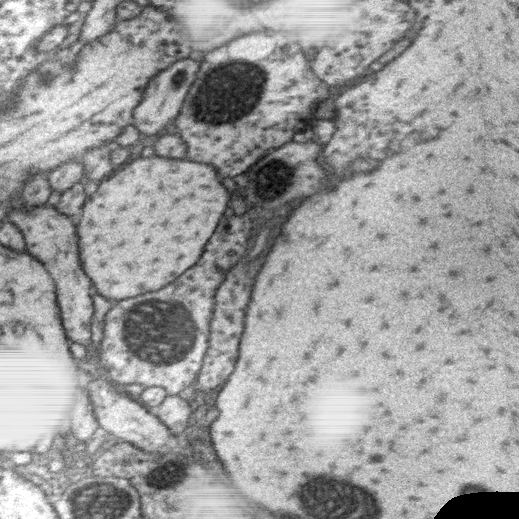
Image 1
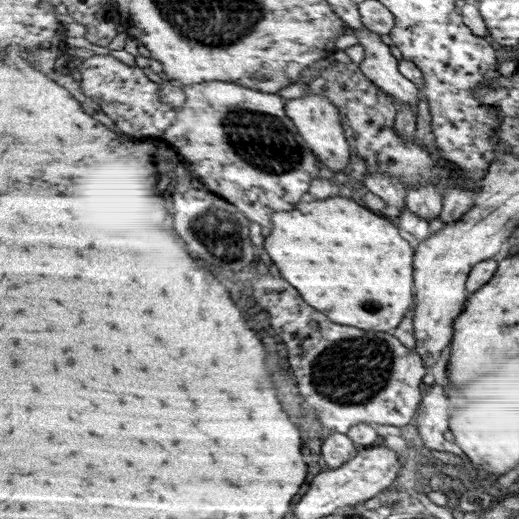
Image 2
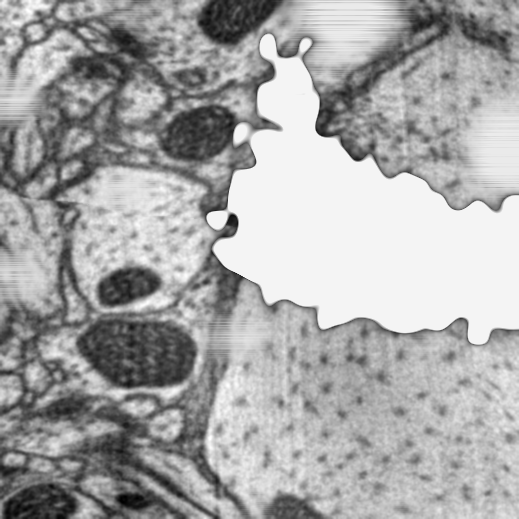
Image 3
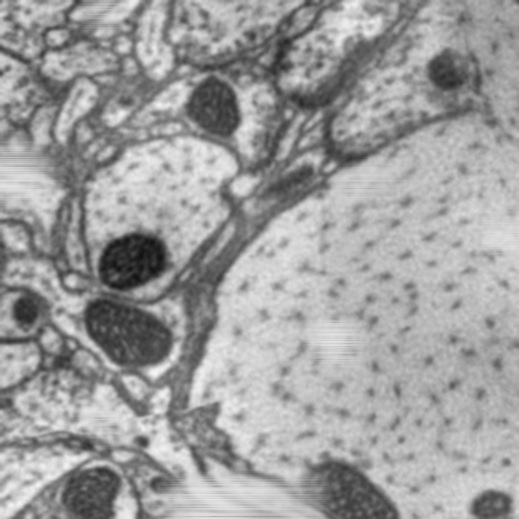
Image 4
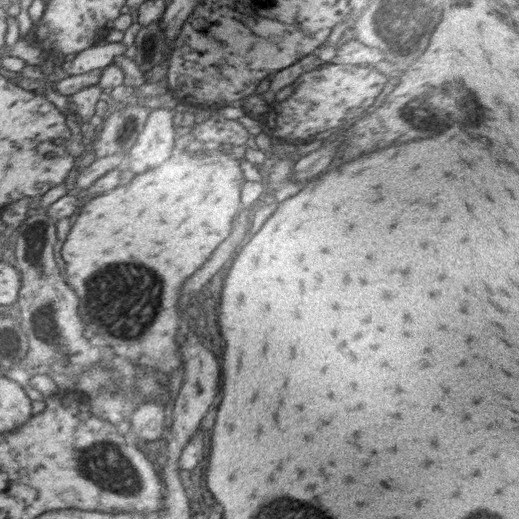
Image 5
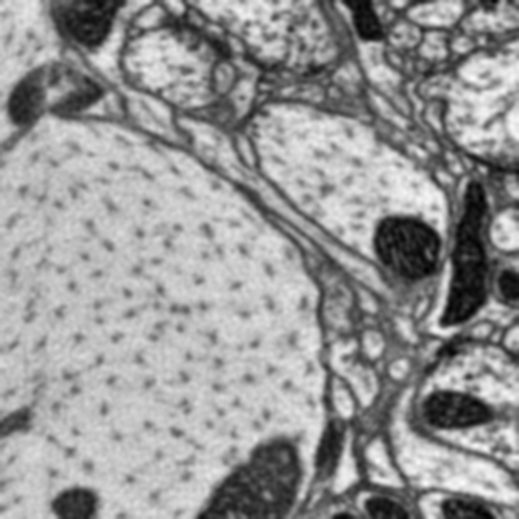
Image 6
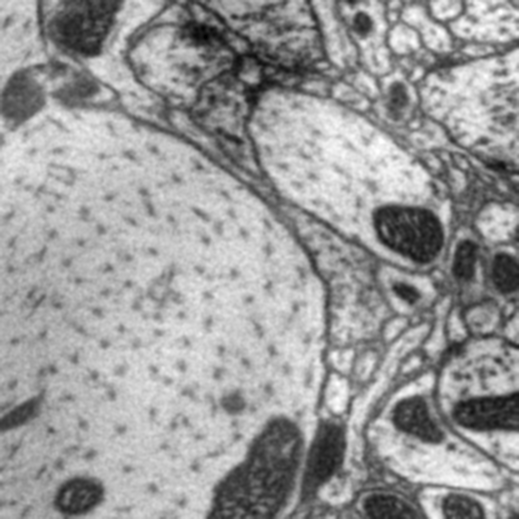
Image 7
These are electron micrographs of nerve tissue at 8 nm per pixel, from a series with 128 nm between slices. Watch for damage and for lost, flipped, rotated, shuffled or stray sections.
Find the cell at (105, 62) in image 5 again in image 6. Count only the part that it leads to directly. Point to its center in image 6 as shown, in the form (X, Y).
(444, 14)

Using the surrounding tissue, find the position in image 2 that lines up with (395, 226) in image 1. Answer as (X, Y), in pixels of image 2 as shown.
(100, 293)

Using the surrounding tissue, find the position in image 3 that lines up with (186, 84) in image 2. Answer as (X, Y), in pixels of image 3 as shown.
(265, 74)

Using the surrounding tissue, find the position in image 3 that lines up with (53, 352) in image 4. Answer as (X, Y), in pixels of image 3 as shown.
(39, 372)

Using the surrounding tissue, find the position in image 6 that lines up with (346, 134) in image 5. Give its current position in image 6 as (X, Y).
(147, 109)

